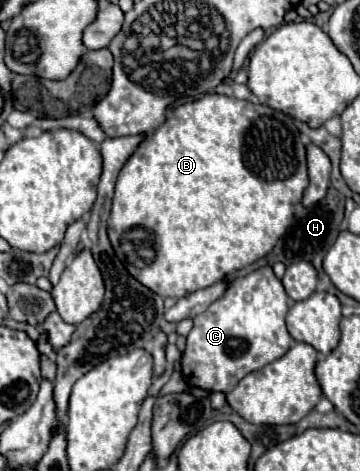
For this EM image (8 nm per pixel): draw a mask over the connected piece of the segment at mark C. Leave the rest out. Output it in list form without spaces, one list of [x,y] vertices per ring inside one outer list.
[[[269,265],[231,281],[223,297],[193,319],[193,329],[187,335],[187,347],[181,357],[185,381],[205,391],[229,393],[245,375],[283,357],[293,343],[285,327],[287,309],[289,297]]]

